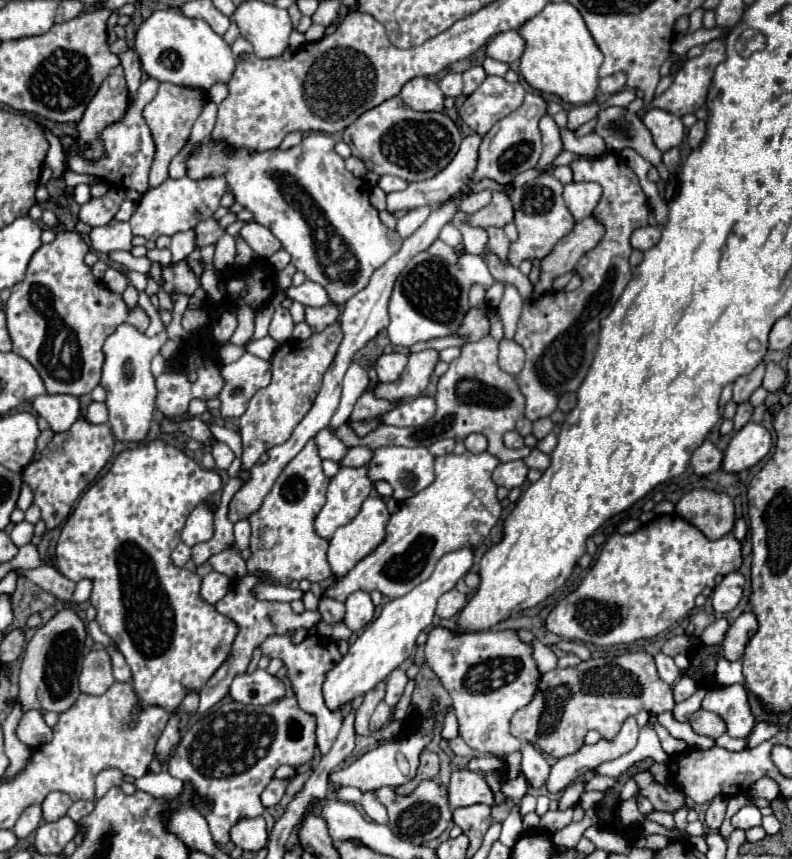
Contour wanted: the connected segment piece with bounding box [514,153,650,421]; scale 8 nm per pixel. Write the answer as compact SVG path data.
M606 153L596 159L576 159L568 165L572 169L574 181L596 181L602 185L602 197L596 205L592 217L604 225L604 235L600 243L580 257L574 271L580 275L582 285L570 293L554 291L538 301L526 301L516 329L516 343L526 351L526 365L516 375L516 383L526 397L526 417L538 421L550 417L556 411L560 395L568 391L578 391L588 367L592 365L600 319L606 317L616 299L622 295L624 287L632 279L630 257L630 235L638 227L648 225L648 199L640 189L636 173L616 155Z

